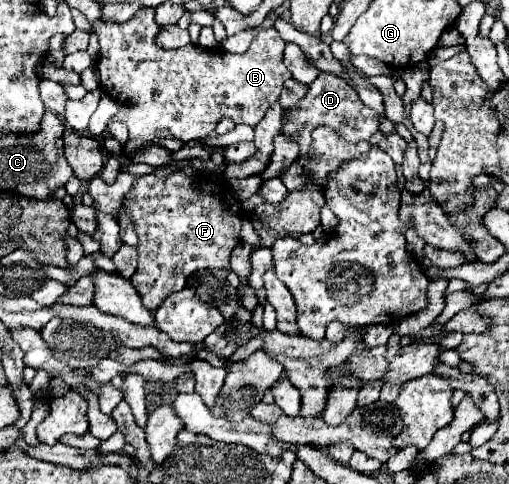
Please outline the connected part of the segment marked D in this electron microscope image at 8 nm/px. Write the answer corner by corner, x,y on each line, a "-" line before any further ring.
320,71
320,75
312,81
308,95
304,97
302,103
290,107
282,119
282,135
296,139
300,145
300,155
308,155
310,151
310,133
316,127
330,127
334,129
344,141
348,143
360,143
360,141
370,141
374,133
378,133
380,119
384,115
374,115
374,111
362,103
358,93
340,77

